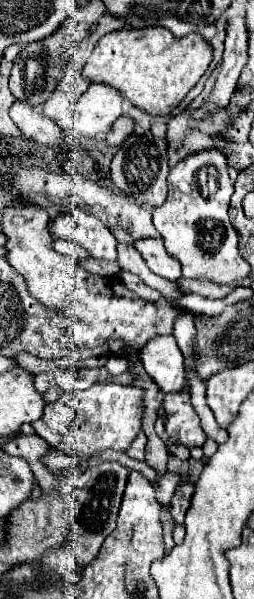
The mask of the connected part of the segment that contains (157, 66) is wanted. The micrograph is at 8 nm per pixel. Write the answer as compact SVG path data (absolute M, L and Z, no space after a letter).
M165 27L121 29L99 39L82 74L93 83L107 83L123 93L135 107L149 115L169 115L195 87L213 61L213 47L199 35L189 33L177 39Z

